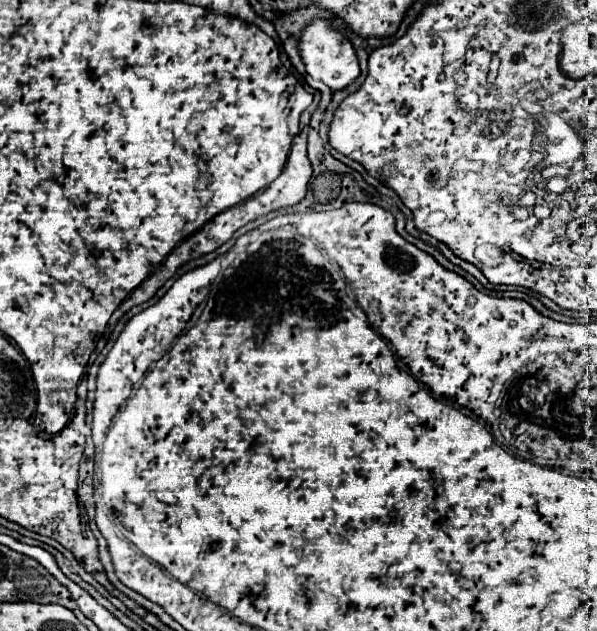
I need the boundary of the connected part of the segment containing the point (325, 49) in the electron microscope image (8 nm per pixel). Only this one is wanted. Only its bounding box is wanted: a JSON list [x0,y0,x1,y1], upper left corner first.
[299,19,361,91]

